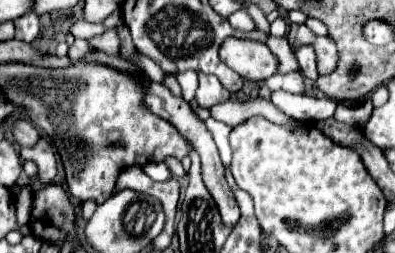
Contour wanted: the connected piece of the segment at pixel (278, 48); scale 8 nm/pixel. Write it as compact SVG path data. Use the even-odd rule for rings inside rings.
M270 36L266 46L272 50L272 54L278 60L278 74L286 74L286 72L300 72L300 64L294 58L294 50L290 48L286 38L274 38Z

